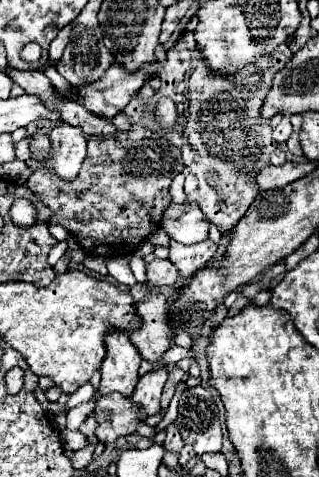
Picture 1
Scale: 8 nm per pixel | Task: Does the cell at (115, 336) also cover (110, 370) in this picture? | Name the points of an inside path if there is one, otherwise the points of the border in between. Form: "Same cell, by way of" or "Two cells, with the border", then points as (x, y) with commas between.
Same cell, by way of (116, 350), (118, 371)

